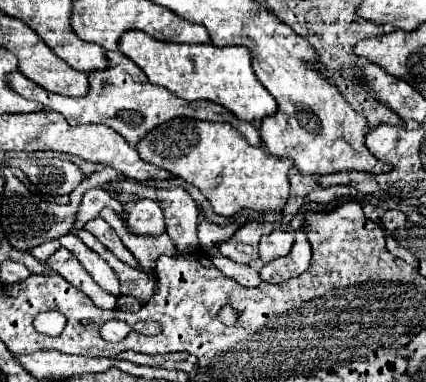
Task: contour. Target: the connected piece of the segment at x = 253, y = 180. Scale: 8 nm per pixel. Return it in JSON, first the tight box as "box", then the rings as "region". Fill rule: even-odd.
{"box":[135,119,293,217],"region":[[[173,119],[147,133],[135,149],[143,161],[201,189],[219,215],[231,217],[241,209],[253,209],[259,213],[281,211],[287,203],[289,169],[293,167],[293,161],[279,159],[261,147],[249,145],[229,123]]]}

